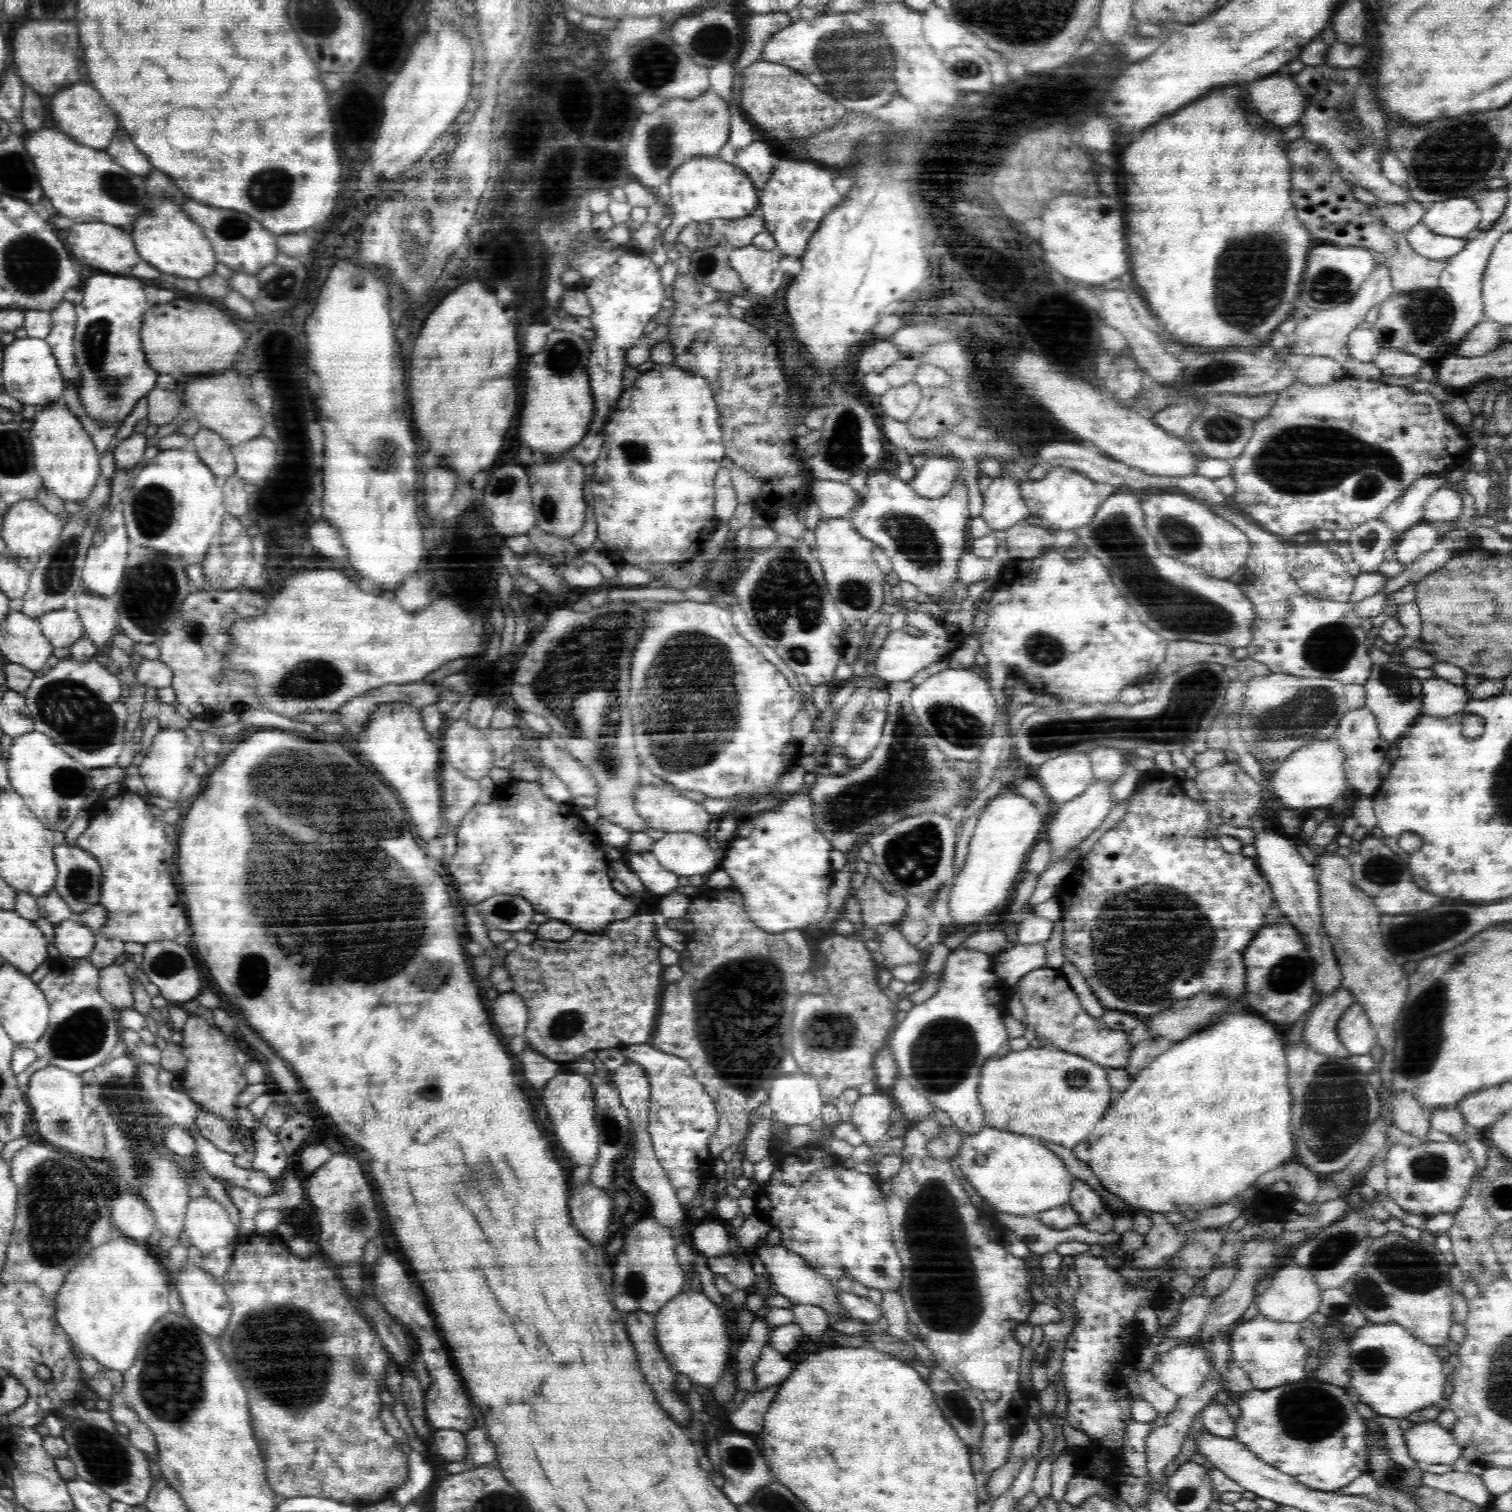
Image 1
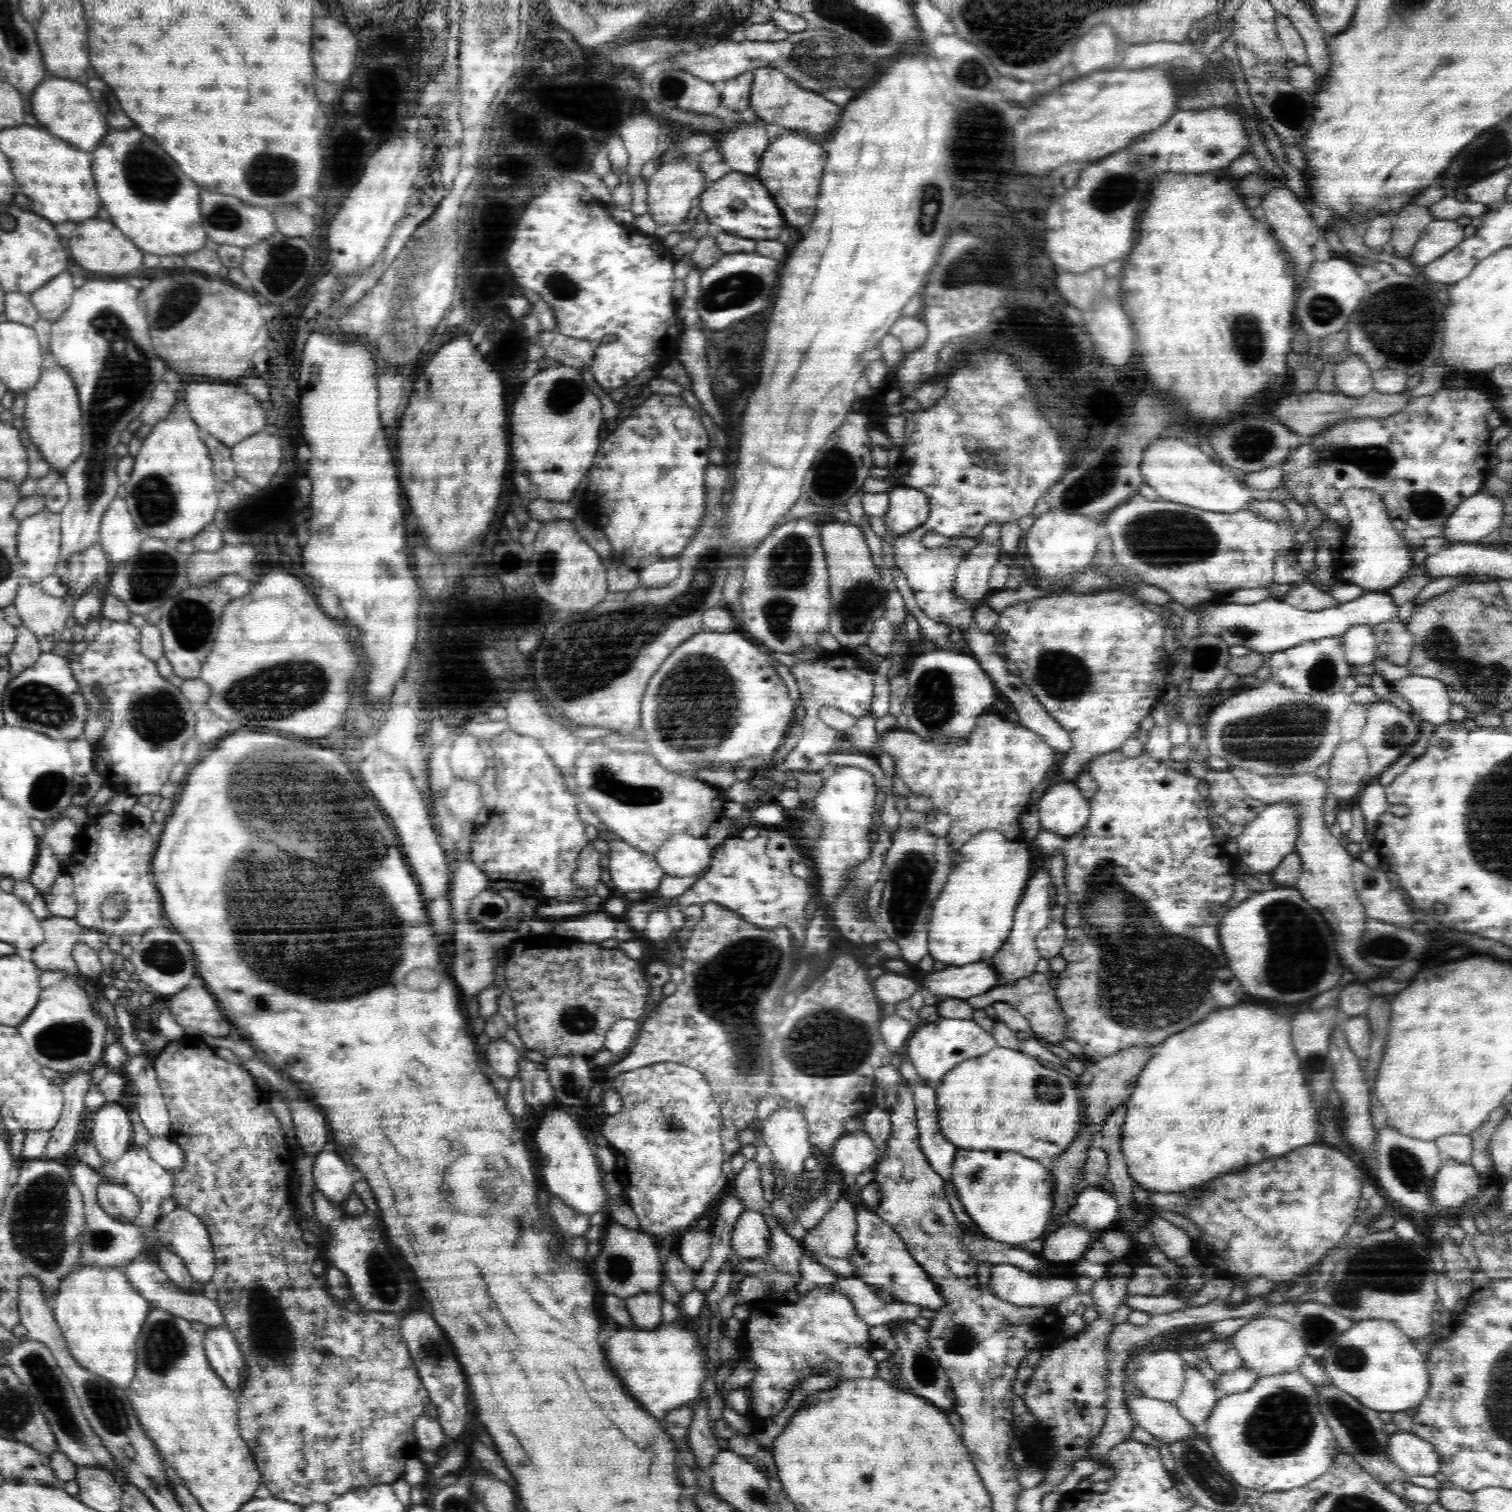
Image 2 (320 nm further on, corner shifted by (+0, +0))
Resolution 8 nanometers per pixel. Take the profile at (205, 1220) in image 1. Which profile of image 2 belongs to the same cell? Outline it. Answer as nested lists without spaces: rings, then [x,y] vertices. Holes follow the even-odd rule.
[[[178,1206],[166,1216],[162,1216],[155,1228],[157,1243],[162,1244],[163,1248],[167,1248],[172,1254],[179,1256],[184,1261],[190,1277],[196,1282],[196,1287],[200,1288],[212,1281],[216,1268],[215,1254],[208,1229],[202,1224],[200,1216]]]

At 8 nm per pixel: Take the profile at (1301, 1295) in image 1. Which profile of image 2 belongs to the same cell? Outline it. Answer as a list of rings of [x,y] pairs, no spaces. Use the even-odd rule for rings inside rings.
[[[1269,1316],[1248,1322],[1230,1337],[1229,1343],[1237,1350],[1242,1367],[1255,1372],[1258,1378],[1294,1372],[1301,1365],[1302,1357],[1307,1354],[1305,1344],[1292,1328],[1290,1321]]]

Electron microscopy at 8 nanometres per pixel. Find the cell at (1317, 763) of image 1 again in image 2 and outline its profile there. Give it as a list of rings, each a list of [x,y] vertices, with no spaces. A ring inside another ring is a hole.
[[[1291,803],[1267,804],[1252,822],[1236,837],[1238,844],[1237,860],[1254,872],[1268,873],[1274,871],[1284,856],[1295,852],[1299,831],[1297,806]]]

